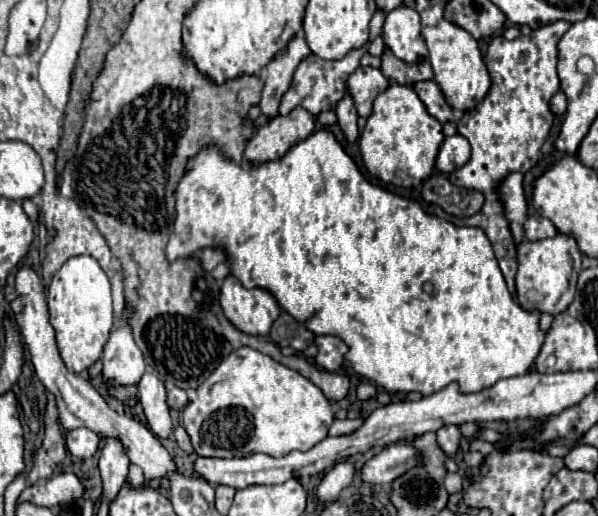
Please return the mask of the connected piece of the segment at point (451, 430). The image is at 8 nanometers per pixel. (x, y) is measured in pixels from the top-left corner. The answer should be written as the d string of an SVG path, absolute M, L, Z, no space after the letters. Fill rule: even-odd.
M455 425L441 427L441 429L437 431L437 443L439 443L439 447L441 447L447 455L457 453L459 443L461 443L461 431L459 431L459 427L455 427Z

